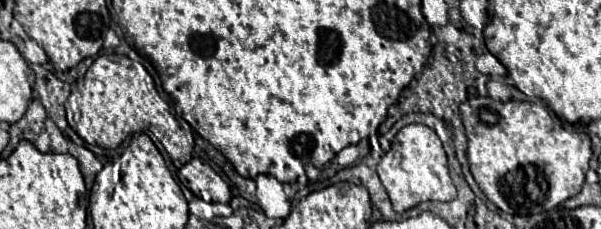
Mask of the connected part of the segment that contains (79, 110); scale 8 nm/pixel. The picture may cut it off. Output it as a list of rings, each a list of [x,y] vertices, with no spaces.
[[[98,55],[86,75],[76,82],[76,89],[72,90],[68,103],[67,122],[86,144],[114,149],[128,135],[144,131],[152,133],[164,145],[178,169],[192,159],[194,141],[184,135],[176,117],[170,113],[170,105],[155,87],[154,75],[144,69],[142,63],[136,63],[126,55]]]

